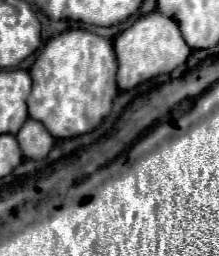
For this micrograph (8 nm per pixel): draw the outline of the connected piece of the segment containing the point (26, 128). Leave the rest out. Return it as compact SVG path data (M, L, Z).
M28 118L22 126L22 130L16 134L20 150L24 154L24 158L30 160L44 160L54 144L54 138L50 136L50 132L42 126L42 122Z

